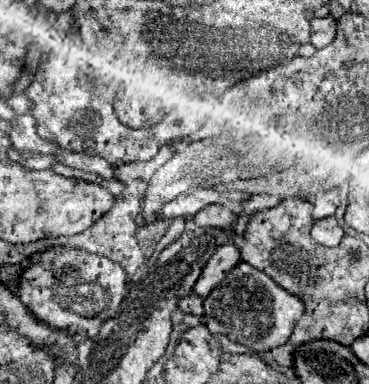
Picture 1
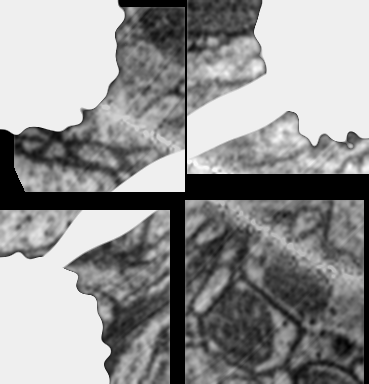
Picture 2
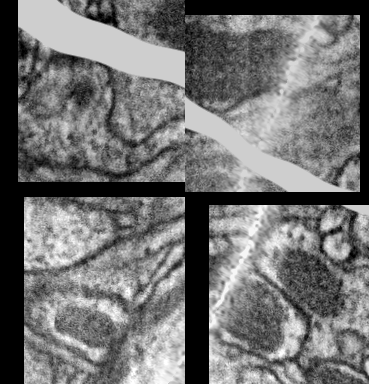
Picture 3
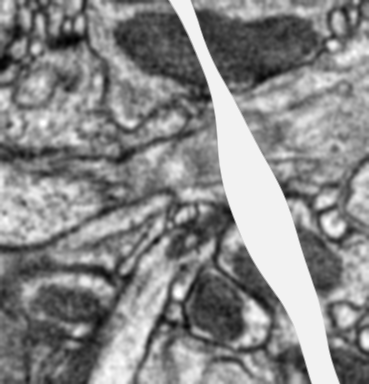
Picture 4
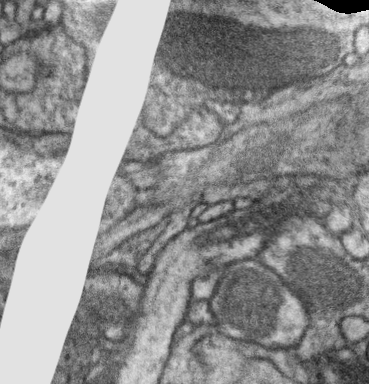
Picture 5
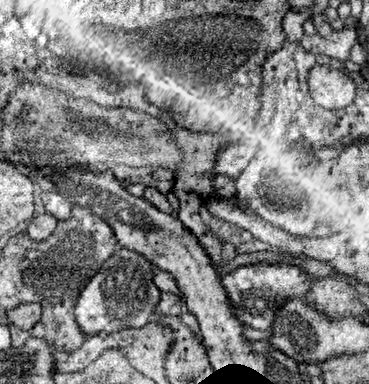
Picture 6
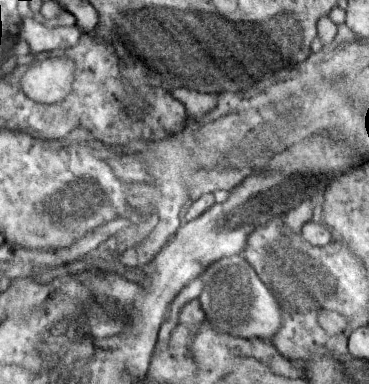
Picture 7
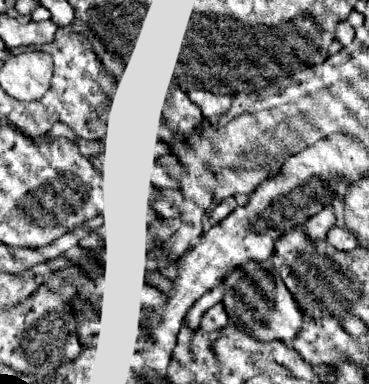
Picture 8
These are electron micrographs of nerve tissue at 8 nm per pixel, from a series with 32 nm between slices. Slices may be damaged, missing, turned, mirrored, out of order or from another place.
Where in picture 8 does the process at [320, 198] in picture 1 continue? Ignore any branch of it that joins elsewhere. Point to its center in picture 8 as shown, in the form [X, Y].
[317, 230]

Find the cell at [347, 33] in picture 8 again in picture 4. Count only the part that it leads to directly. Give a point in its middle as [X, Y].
[339, 21]

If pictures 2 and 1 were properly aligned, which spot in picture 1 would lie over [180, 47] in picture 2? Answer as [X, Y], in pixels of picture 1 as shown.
[173, 63]

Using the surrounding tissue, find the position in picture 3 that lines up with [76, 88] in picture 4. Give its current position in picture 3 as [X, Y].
[87, 101]

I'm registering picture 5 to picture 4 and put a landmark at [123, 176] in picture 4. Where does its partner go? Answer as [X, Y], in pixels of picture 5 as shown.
[146, 180]

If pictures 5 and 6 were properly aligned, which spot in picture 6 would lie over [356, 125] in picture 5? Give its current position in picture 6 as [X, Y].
[8, 116]

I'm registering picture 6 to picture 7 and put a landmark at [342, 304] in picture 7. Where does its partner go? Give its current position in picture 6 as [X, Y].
[15, 297]

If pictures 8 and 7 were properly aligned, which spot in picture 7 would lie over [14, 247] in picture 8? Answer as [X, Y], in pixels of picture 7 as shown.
[33, 251]

